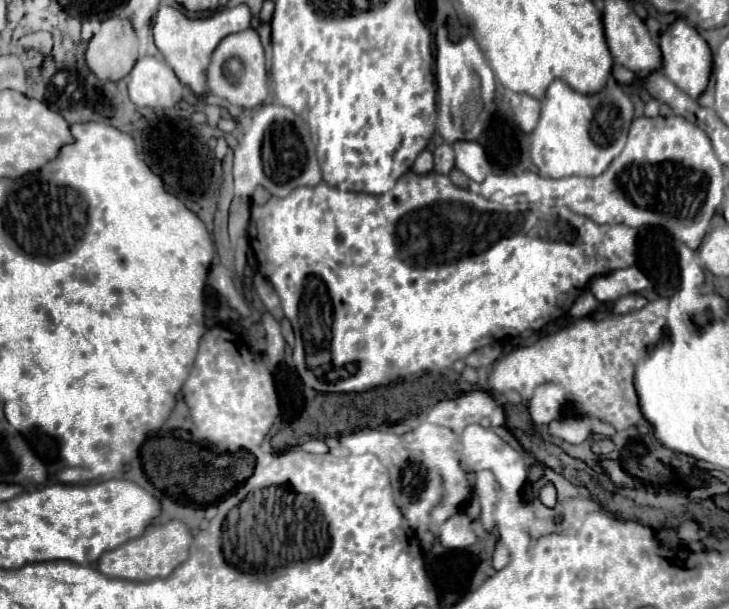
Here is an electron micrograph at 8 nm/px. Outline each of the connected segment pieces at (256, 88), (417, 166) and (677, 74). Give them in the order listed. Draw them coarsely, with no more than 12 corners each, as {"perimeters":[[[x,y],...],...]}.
{"perimeters":[[[252,28],[214,50],[208,86],[246,110],[268,96],[266,58]],[[420,152],[412,170],[416,174],[426,174],[432,170],[432,152]],[[682,18],[660,34],[662,72],[698,98],[712,52]]]}

